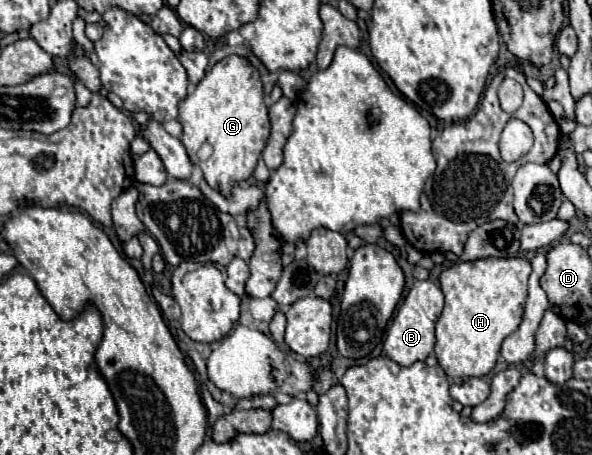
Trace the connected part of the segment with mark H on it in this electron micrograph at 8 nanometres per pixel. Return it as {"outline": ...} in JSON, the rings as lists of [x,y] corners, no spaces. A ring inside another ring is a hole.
{"outline":[[[527,258],[459,260],[441,272],[439,284],[445,294],[445,308],[435,326],[435,354],[439,366],[455,382],[493,370],[503,338],[515,332],[523,320],[529,272]]]}

